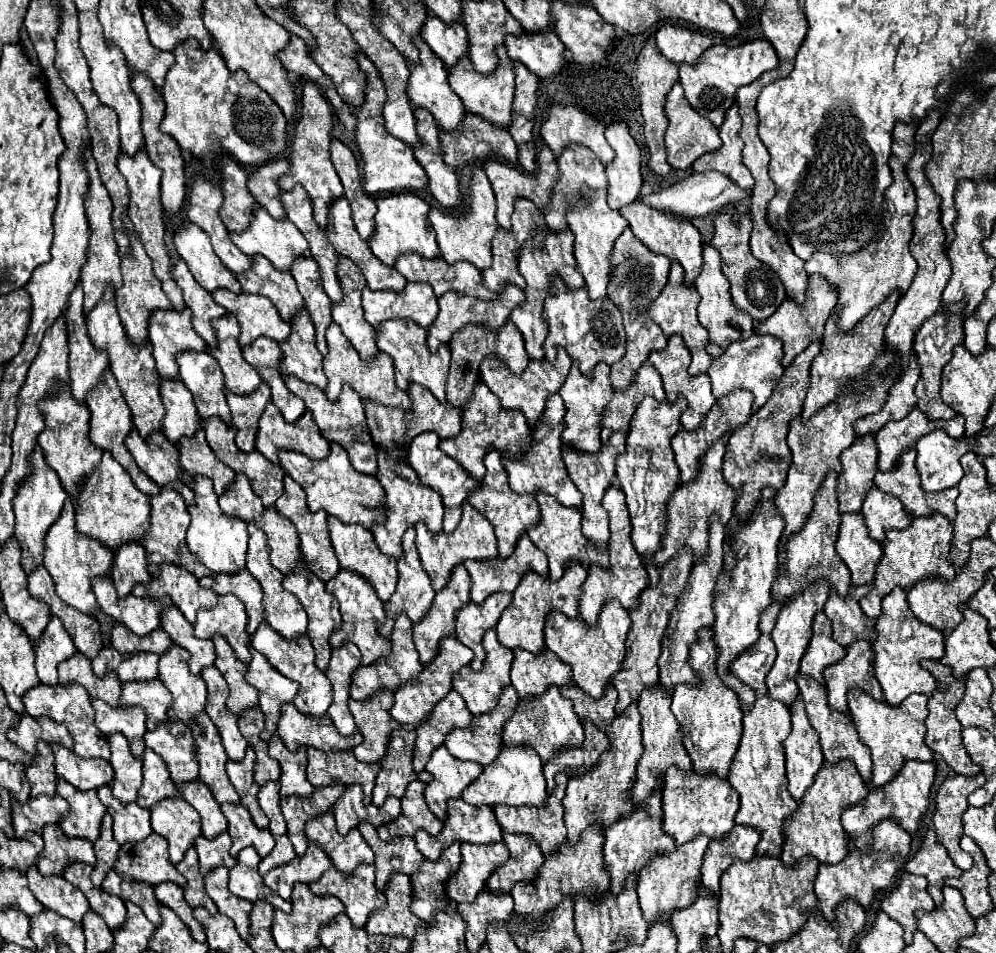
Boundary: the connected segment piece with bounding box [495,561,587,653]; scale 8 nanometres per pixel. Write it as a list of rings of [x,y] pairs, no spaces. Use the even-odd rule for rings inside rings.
[[[571,561],[571,569],[567,569],[567,573],[563,573],[563,577],[559,581],[551,581],[551,579],[545,579],[541,575],[527,571],[527,575],[523,575],[521,583],[513,591],[511,605],[503,611],[503,615],[495,627],[499,643],[509,649],[521,647],[531,653],[541,653],[545,647],[545,633],[543,633],[545,617],[551,611],[561,611],[567,617],[577,617],[581,583],[585,579],[587,579],[587,569],[583,565],[575,565],[575,561]]]

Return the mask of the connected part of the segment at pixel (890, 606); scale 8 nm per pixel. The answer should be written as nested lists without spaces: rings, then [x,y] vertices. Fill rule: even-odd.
[[[895,587],[885,599],[881,607],[881,615],[875,623],[875,633],[881,639],[881,651],[873,649],[873,669],[875,677],[883,687],[883,697],[889,705],[899,705],[911,693],[931,695],[937,689],[937,681],[921,667],[923,659],[941,659],[943,657],[943,633],[923,625],[909,609],[907,591],[903,587]]]

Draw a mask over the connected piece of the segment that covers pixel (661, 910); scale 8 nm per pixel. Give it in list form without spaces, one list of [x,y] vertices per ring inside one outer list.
[[[695,837],[695,841],[687,841],[687,845],[677,847],[673,853],[663,853],[663,857],[655,857],[655,861],[647,863],[647,869],[643,869],[639,875],[637,893],[643,917],[649,923],[655,923],[657,919],[669,919],[675,909],[685,909],[695,901],[699,869],[709,841],[709,837]]]

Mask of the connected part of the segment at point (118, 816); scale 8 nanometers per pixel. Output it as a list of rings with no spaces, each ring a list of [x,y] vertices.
[[[111,795],[107,803],[107,811],[113,817],[113,835],[119,845],[125,843],[137,843],[143,841],[153,829],[151,829],[151,811],[139,807],[137,803],[123,805],[117,797]]]

